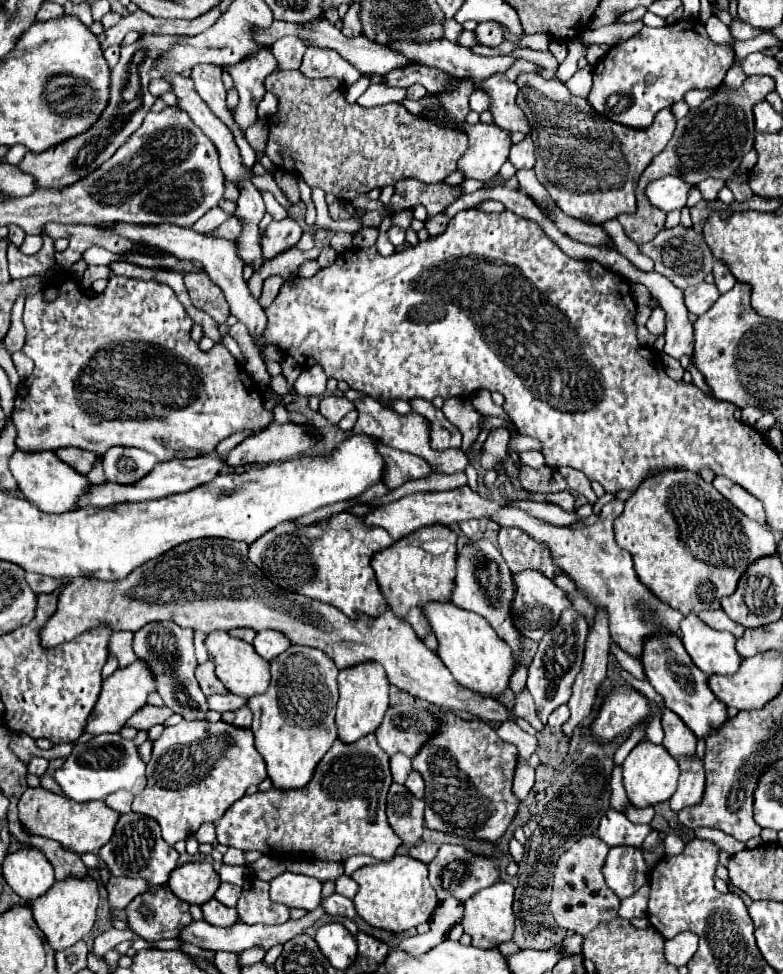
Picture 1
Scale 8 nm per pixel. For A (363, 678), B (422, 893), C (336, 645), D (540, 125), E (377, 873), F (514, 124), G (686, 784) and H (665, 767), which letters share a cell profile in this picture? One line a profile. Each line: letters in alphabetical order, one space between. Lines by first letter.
A
B E
C
D
F
G
H

